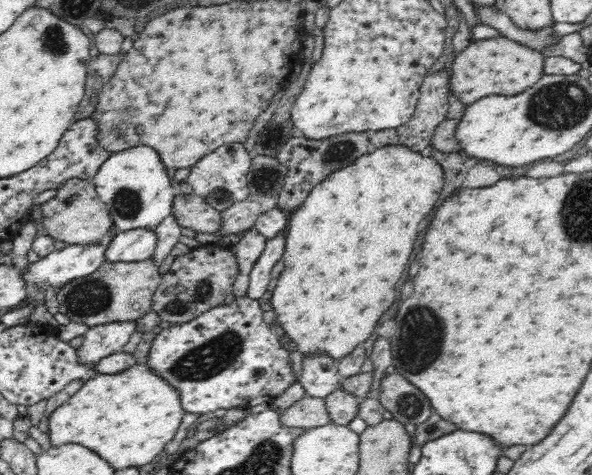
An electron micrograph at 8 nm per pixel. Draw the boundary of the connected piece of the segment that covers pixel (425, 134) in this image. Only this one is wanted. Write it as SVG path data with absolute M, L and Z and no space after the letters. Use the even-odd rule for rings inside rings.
M438 74L426 76L412 118L397 129L384 129L383 131L368 133L370 144L374 145L376 149L387 146L406 146L414 152L420 153L424 148L430 146L434 131L444 120L446 112L448 112L448 92L449 86L446 86L446 80L438 82ZM438 84L442 84L442 86L438 86Z

